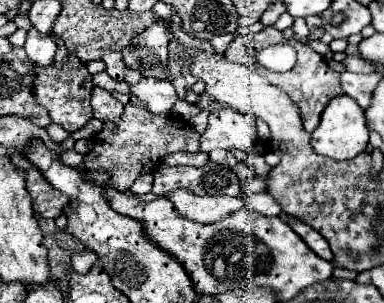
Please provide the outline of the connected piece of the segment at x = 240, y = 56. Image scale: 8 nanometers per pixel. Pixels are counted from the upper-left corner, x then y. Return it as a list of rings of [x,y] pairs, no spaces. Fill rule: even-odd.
[[[274,26],[270,28],[264,28],[262,32],[254,34],[254,36],[236,36],[228,50],[226,50],[226,56],[232,60],[232,62],[242,62],[246,66],[250,64],[258,64],[256,56],[262,48],[266,46],[272,46],[272,44],[278,44],[278,42],[284,42],[282,34],[278,30],[274,30]]]

